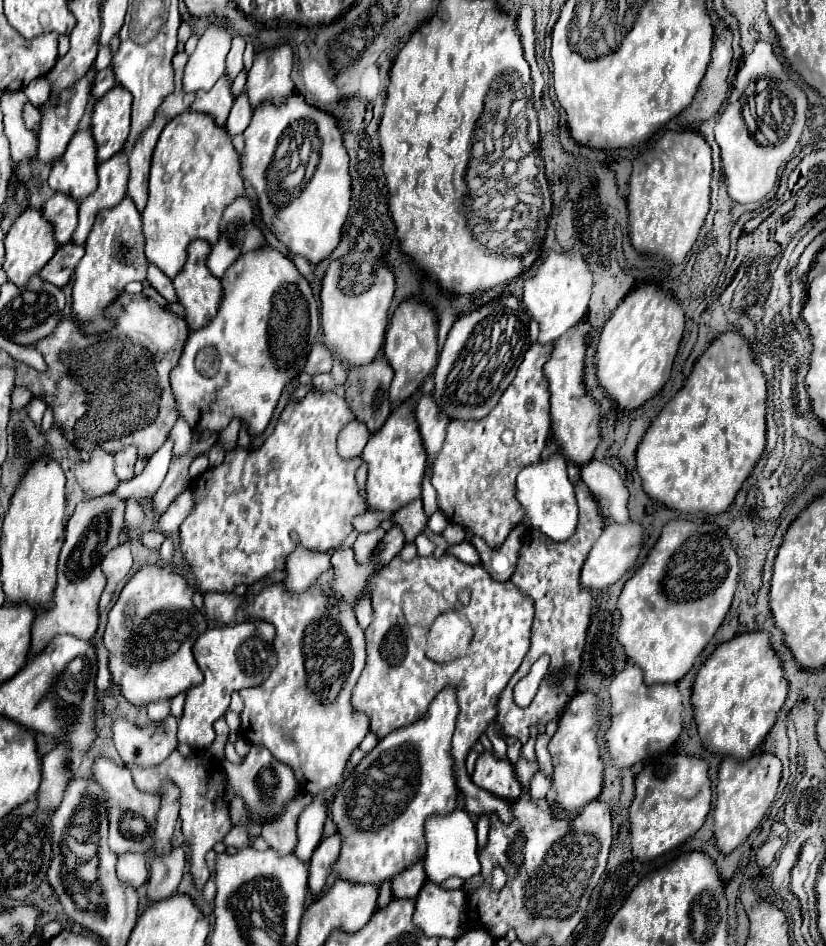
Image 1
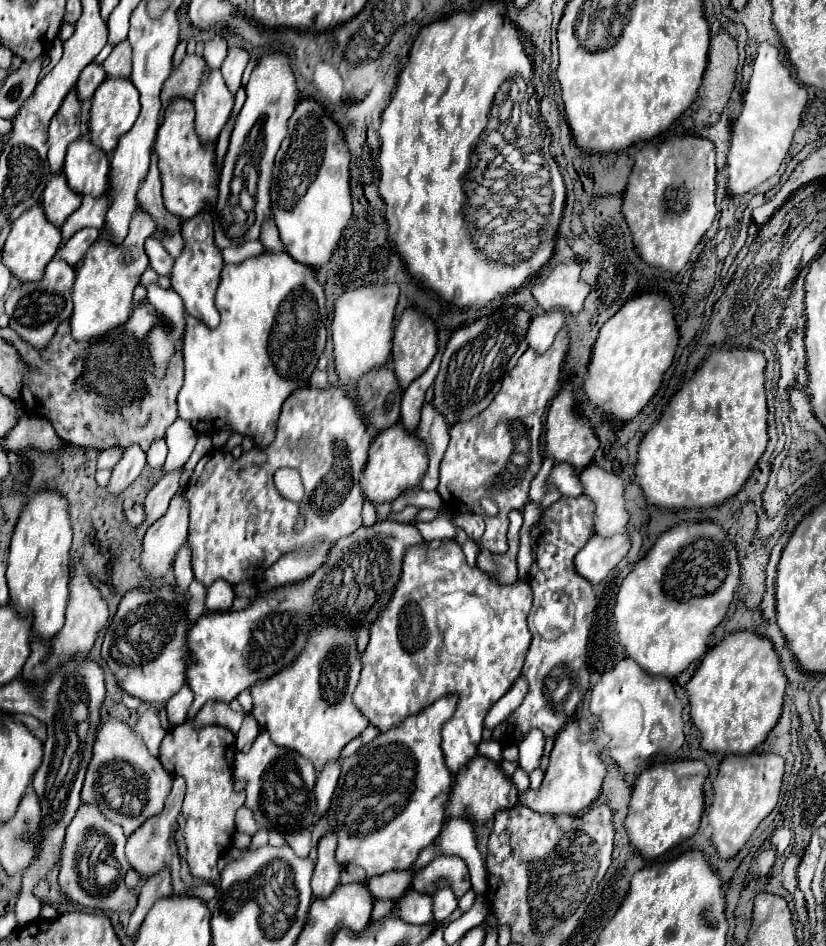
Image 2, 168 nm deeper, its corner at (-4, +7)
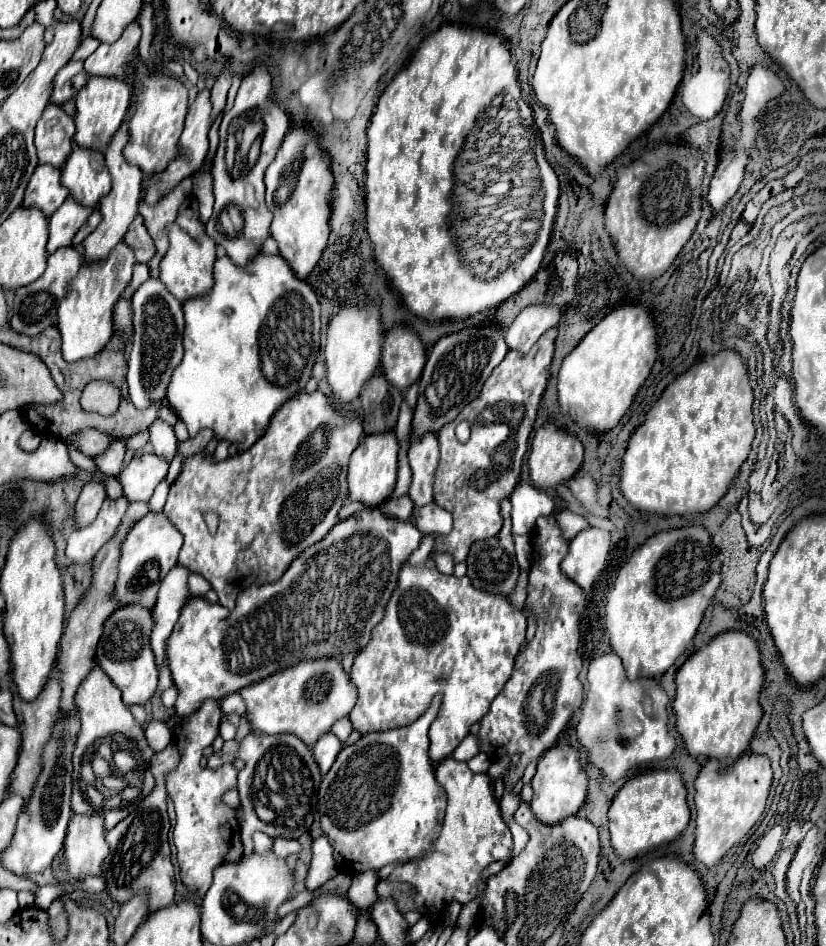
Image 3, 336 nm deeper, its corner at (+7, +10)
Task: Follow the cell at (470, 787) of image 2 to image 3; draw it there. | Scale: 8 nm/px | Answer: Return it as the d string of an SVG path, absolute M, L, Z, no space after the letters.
M446 757L436 767L436 779L448 795L448 809L440 837L434 841L436 845L430 855L398 865L390 873L388 881L406 883L414 889L414 895L398 897L396 905L400 913L416 911L434 921L442 921L452 901L464 905L478 895L482 871L490 863L510 859L512 833L500 815L500 807L494 799L486 773L474 773L470 771L468 763L460 763L454 757Z

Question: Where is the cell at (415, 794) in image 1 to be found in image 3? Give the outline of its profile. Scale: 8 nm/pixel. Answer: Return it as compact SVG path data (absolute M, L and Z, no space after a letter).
M436 695L426 713L412 725L368 733L354 745L344 747L322 779L318 793L322 831L334 843L334 857L338 865L350 869L350 873L380 869L388 863L412 861L416 857L424 857L424 853L430 853L432 843L440 833L446 809L446 793L436 781L434 763L428 757L428 729L440 711L440 699L442 697Z

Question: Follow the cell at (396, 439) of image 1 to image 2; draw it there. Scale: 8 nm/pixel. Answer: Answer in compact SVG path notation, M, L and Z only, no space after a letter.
M403 424L389 426L387 430L379 432L369 448L369 460L365 472L361 476L361 488L367 500L379 502L393 502L405 490L417 488L423 480L423 472L427 472L427 452L423 442L417 438L417 432L409 432Z

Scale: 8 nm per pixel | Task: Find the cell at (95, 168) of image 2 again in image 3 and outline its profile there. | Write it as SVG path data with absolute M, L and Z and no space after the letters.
M74 145L72 155L62 167L62 185L70 195L86 207L96 207L104 195L110 193L110 173L100 151L82 149Z

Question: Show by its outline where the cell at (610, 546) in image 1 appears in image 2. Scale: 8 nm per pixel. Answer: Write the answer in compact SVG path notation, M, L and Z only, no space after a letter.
M595 534L589 538L585 548L575 556L575 570L591 584L599 584L625 558L629 548L629 534L615 534L609 538Z

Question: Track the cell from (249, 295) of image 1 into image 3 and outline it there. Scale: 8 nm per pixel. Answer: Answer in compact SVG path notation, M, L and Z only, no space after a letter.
M258 253L252 261L248 261L244 267L238 267L230 261L230 257L220 257L214 263L214 287L210 289L208 295L204 297L196 297L196 299L188 299L183 303L184 317L186 317L186 329L184 329L184 359L182 363L174 369L172 381L168 385L168 403L170 407L176 411L176 415L186 423L190 437L196 437L202 429L212 429L214 437L218 441L228 441L228 443L236 443L240 451L246 451L250 445L254 445L266 431L272 415L294 395L298 395L300 391L304 391L308 379L312 377L312 367L316 363L316 355L320 349L320 303L316 293L312 291L312 287L298 279L290 265L280 257L280 255L264 255Z

